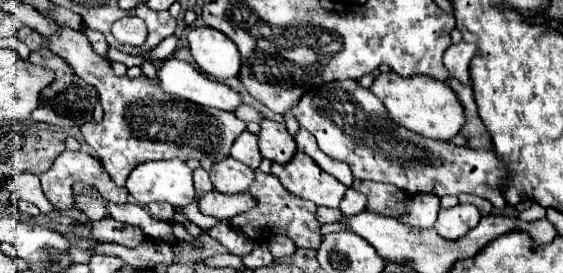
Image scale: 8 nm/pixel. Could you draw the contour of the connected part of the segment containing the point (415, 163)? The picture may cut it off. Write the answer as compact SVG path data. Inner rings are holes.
M335 80L321 88L309 90L301 96L301 100L289 110L301 128L309 130L315 138L319 148L345 164L349 164L355 180L375 180L375 182L387 182L395 184L399 188L405 188L407 192L431 192L437 196L459 196L459 194L475 194L485 200L489 200L495 208L505 208L505 200L501 194L501 184L505 182L505 164L497 160L493 150L473 150L473 148L459 148L449 142L441 140L429 140L423 136L417 136L401 126L395 126L393 122L385 118L383 104L363 86L359 86L357 80Z

